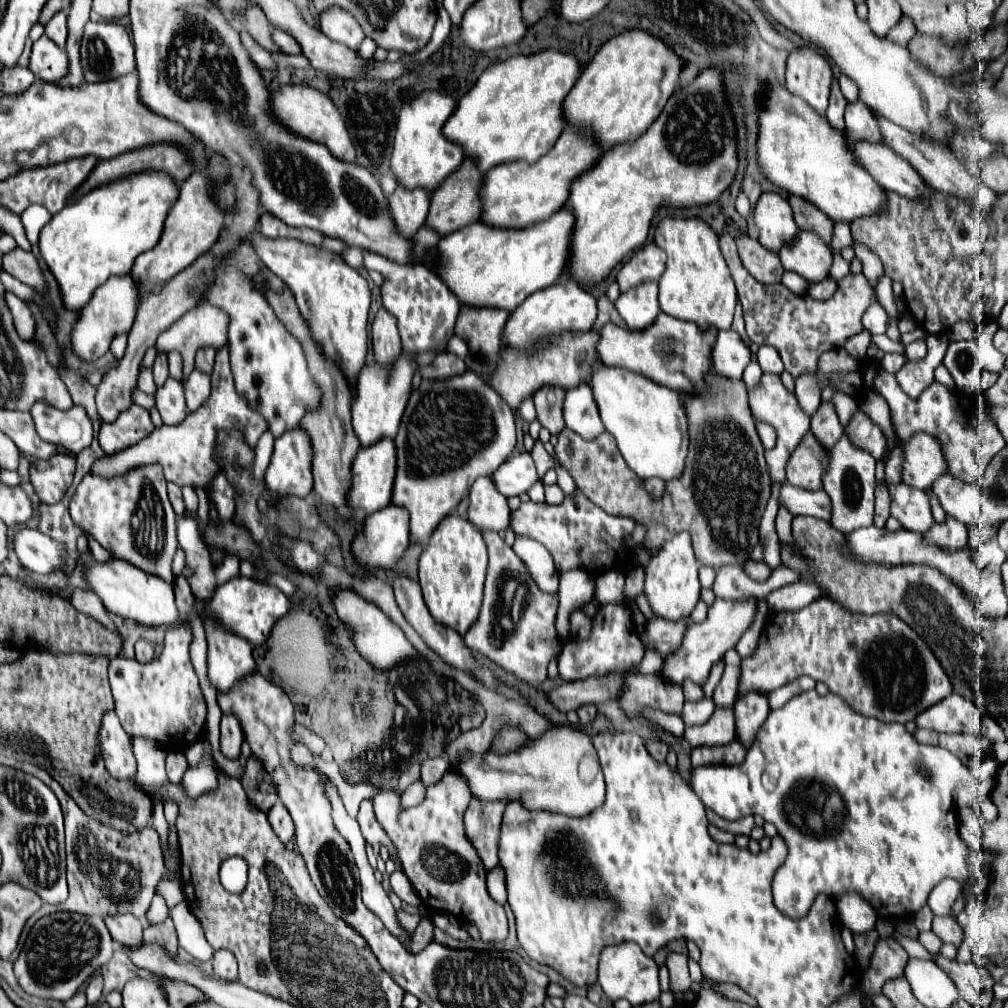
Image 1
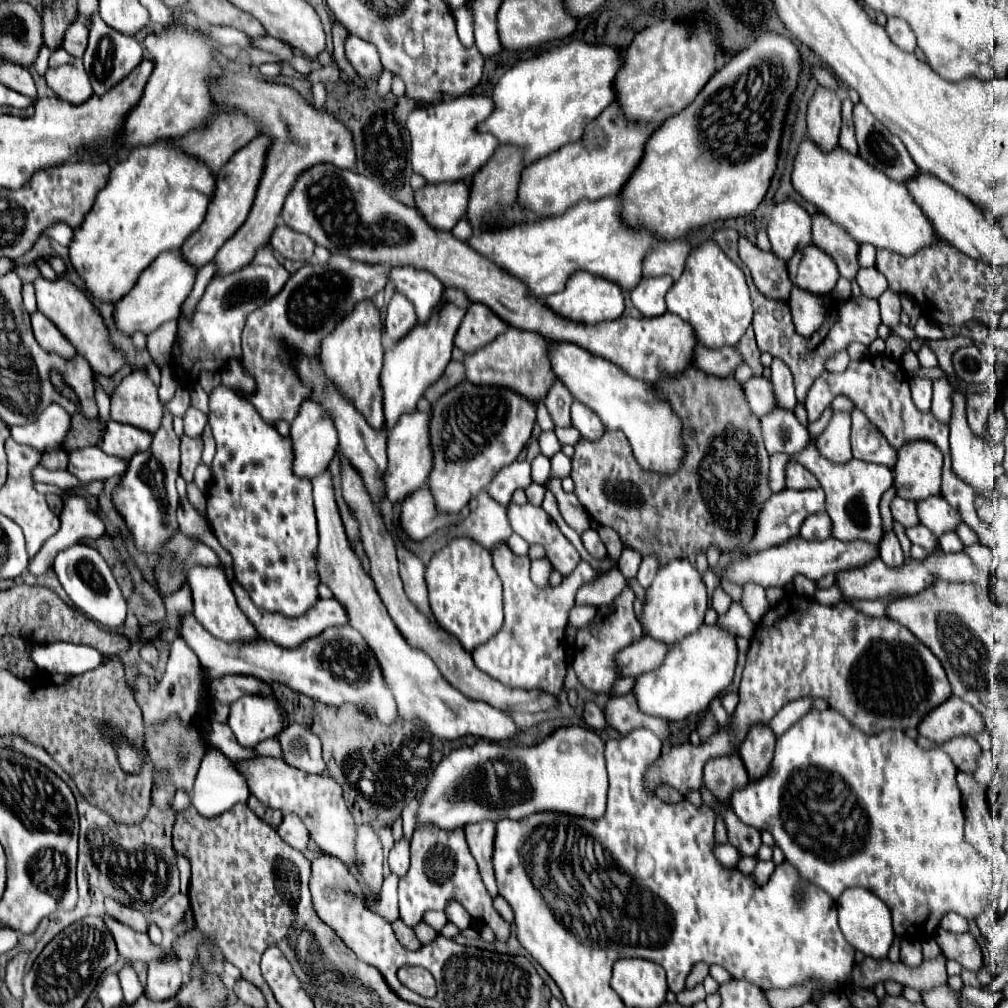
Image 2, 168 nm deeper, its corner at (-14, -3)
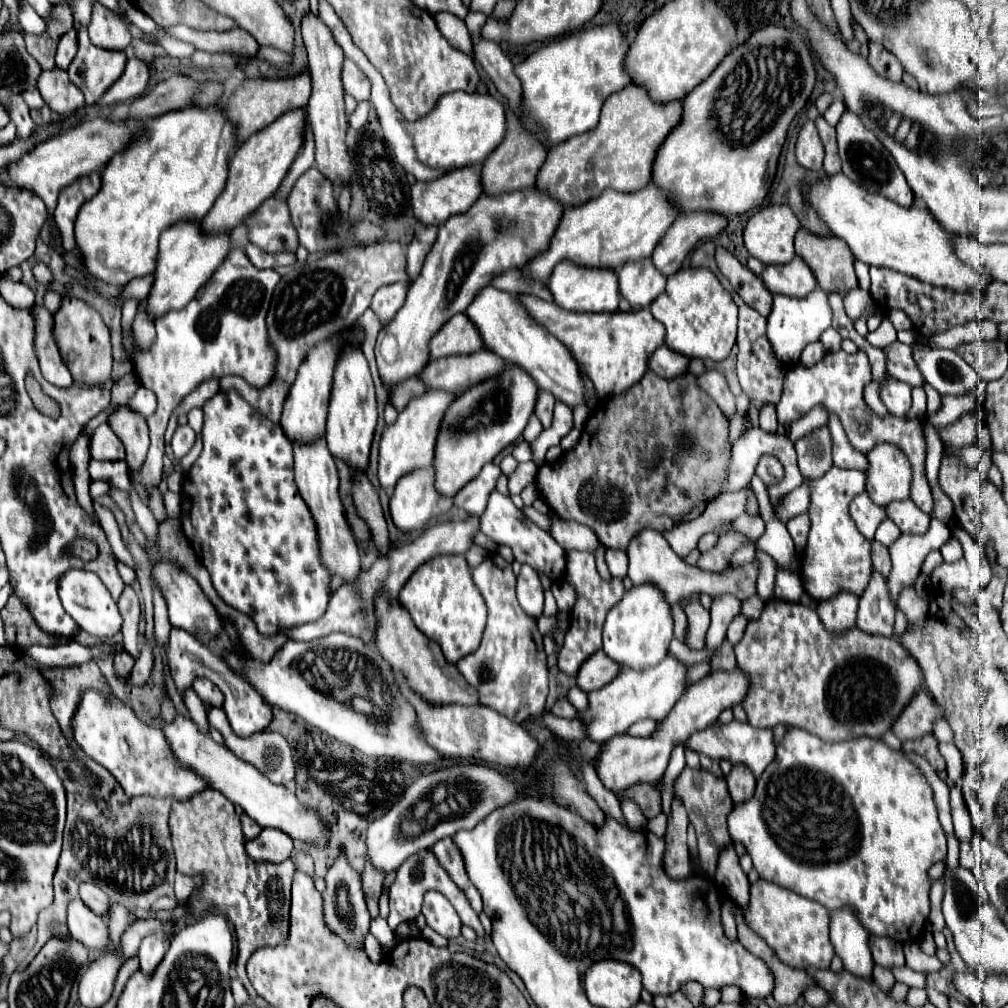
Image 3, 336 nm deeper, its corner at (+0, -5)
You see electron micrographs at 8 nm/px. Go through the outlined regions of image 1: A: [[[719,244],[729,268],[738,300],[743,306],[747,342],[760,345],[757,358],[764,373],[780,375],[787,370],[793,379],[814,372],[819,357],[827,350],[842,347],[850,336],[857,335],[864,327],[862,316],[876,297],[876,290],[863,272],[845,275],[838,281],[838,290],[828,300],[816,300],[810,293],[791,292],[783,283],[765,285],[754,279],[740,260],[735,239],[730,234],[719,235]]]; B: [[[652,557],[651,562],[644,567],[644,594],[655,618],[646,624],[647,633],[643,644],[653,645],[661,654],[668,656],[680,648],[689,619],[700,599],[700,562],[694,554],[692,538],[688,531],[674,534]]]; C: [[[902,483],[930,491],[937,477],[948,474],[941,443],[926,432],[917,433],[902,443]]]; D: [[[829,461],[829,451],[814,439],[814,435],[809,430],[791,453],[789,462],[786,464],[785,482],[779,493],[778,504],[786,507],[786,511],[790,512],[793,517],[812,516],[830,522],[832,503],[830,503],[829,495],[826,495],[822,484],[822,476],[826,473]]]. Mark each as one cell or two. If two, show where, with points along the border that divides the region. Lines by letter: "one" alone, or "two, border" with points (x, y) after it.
A: two, border (760, 345), (764, 343), (771, 345), (778, 352), (784, 368)
B: two, border (655, 617), (674, 620), (686, 618), (688, 620)
C: one
D: two, border (785, 482), (811, 490), (823, 489)

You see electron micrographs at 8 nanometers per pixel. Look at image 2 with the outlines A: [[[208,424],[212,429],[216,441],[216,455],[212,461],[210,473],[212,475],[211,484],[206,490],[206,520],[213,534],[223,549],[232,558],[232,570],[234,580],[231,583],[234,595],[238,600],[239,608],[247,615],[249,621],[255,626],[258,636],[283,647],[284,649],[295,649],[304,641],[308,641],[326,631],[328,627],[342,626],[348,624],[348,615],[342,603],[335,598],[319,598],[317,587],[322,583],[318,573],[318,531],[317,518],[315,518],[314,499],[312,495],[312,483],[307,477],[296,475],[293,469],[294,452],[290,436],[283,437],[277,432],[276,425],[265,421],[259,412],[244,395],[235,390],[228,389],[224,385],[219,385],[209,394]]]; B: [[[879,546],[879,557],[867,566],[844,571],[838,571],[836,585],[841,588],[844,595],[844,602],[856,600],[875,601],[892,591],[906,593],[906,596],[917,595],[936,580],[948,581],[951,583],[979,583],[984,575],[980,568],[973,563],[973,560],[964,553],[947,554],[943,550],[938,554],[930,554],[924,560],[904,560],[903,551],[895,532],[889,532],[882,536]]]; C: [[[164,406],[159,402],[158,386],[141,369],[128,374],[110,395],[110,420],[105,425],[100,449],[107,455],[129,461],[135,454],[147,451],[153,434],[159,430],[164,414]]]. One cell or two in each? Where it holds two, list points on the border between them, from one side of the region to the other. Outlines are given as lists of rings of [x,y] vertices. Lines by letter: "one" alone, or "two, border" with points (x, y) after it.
A: two, border (233, 580), (245, 591), (256, 606), (286, 616), (297, 617), (305, 614), (319, 598)
B: two, border (879, 556), (890, 567), (901, 566), (906, 560)
C: two, border (110, 420), (130, 424), (152, 434)

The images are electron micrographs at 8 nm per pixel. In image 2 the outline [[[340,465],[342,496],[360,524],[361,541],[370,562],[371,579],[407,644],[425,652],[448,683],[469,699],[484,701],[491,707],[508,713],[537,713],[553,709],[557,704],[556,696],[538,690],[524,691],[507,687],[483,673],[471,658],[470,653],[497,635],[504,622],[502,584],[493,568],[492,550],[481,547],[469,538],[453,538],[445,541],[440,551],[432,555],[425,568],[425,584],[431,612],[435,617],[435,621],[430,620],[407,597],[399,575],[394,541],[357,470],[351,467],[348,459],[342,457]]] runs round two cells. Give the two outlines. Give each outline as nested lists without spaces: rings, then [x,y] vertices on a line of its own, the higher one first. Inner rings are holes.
[[[340,458],[340,465],[342,465],[342,496],[349,508],[351,508],[352,515],[360,524],[360,534],[363,548],[370,562],[370,576],[374,581],[375,588],[379,592],[379,597],[383,601],[389,616],[393,619],[393,623],[397,626],[399,633],[403,635],[407,644],[410,647],[420,649],[425,652],[428,658],[434,661],[436,668],[441,675],[450,683],[455,689],[461,691],[462,695],[466,695],[469,699],[484,701],[505,712],[528,712],[537,713],[541,711],[548,711],[553,709],[557,704],[556,696],[545,694],[538,690],[524,691],[522,689],[514,689],[503,685],[497,679],[492,679],[491,676],[483,673],[476,667],[475,662],[471,658],[471,654],[463,649],[459,640],[452,635],[446,634],[444,629],[436,624],[435,621],[430,620],[407,597],[403,588],[403,582],[399,575],[398,559],[396,557],[395,545],[392,537],[389,535],[387,528],[381,518],[381,515],[372,498],[367,493],[365,485],[357,470],[353,469],[349,464],[348,459]]]
[[[453,538],[443,543],[440,551],[432,555],[425,568],[425,584],[429,595],[431,612],[435,622],[446,634],[459,640],[463,649],[469,654],[487,643],[499,633],[504,622],[504,607],[502,605],[501,578],[493,568],[492,550],[481,547],[469,538]]]

